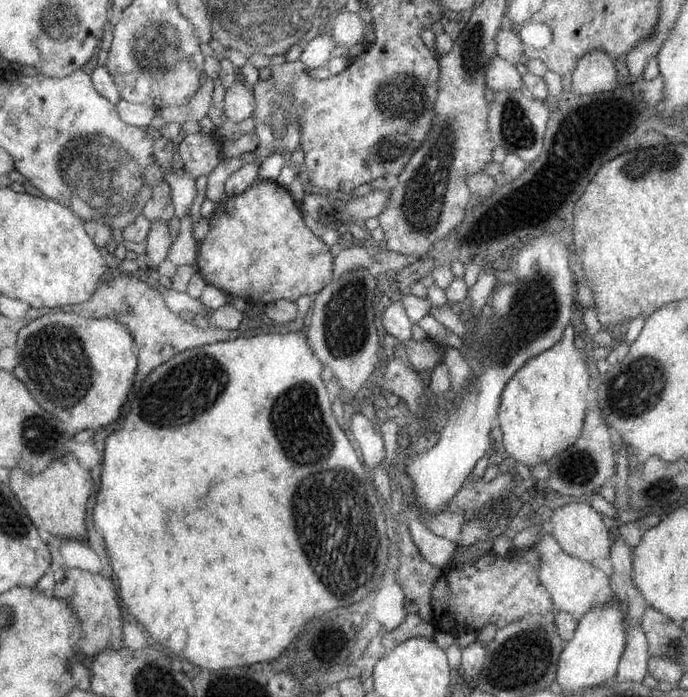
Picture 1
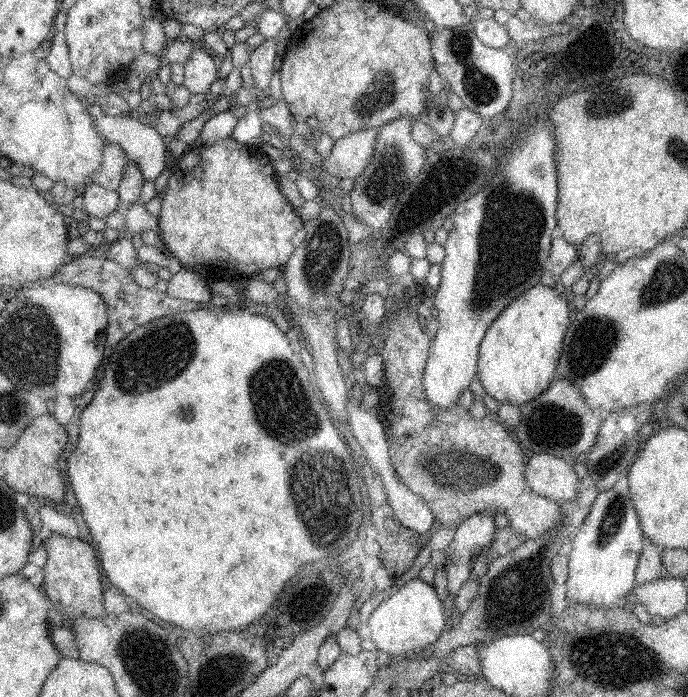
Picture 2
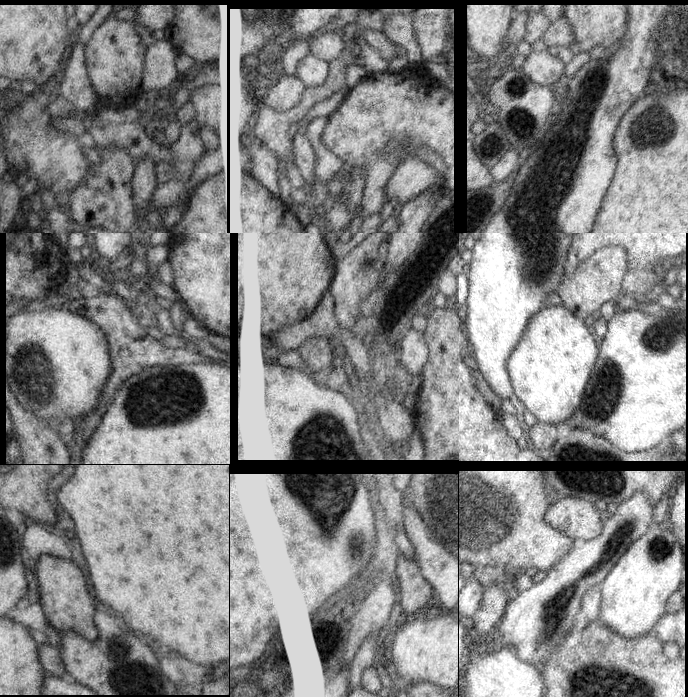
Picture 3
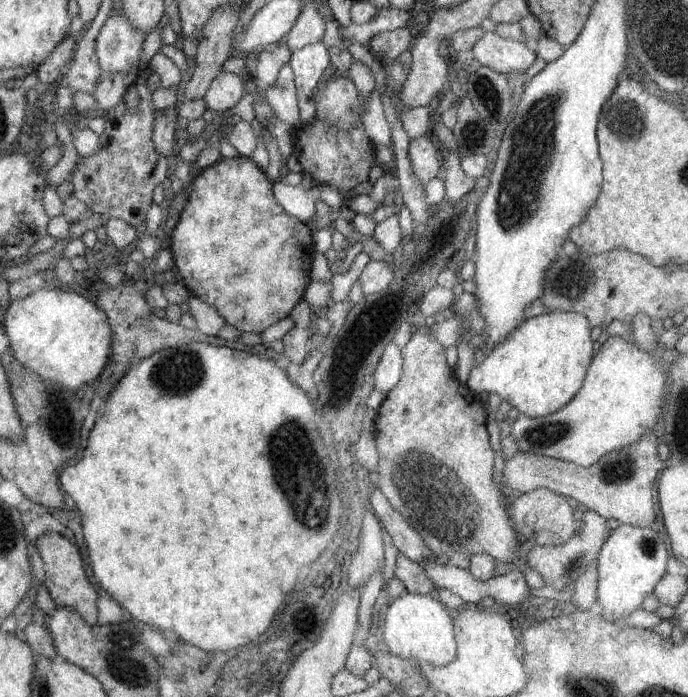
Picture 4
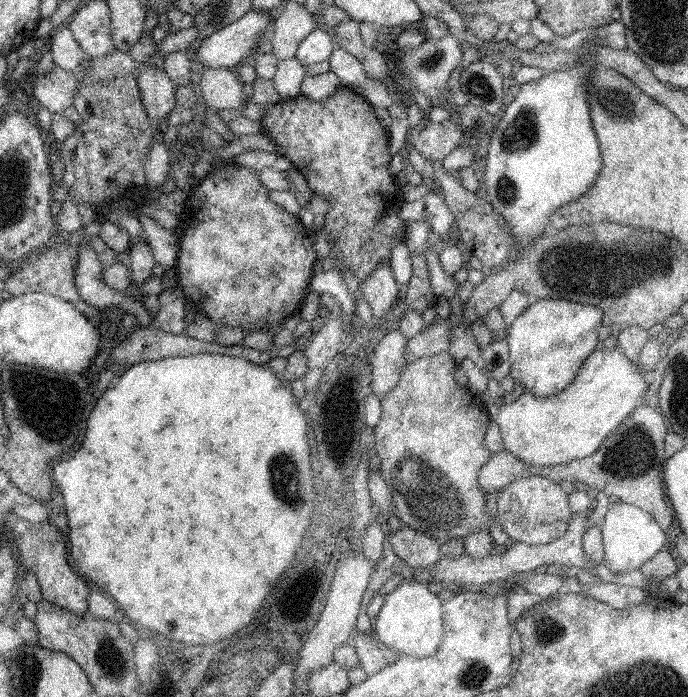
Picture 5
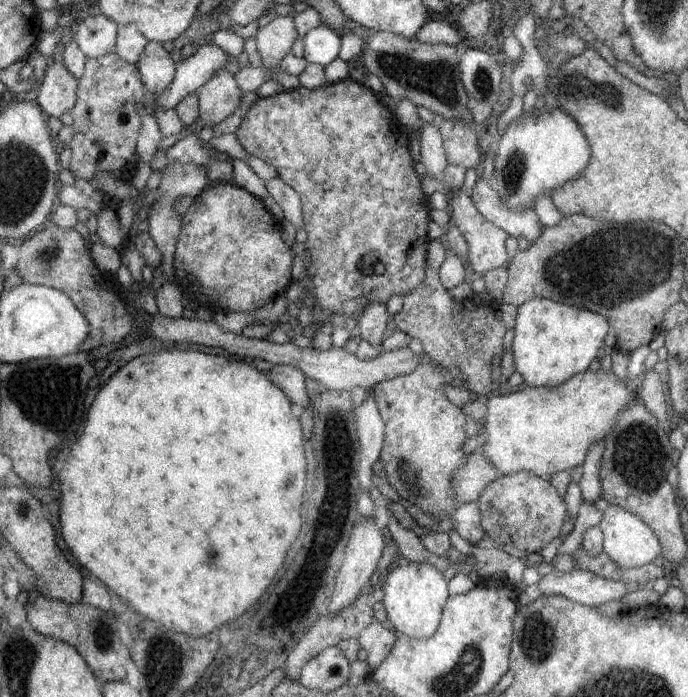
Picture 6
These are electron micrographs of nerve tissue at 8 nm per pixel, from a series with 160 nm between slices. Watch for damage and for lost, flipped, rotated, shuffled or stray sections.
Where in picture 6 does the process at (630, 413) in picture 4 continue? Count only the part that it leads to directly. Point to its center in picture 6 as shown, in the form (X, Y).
(541, 430)

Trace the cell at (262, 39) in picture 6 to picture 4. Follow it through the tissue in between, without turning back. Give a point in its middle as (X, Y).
(310, 28)

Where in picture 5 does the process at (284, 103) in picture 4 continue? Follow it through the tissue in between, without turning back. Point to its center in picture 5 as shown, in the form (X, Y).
(289, 73)

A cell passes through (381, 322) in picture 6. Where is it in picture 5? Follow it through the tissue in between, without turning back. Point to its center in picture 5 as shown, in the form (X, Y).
(380, 287)

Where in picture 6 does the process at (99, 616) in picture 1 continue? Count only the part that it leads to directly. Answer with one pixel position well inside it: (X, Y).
(18, 514)

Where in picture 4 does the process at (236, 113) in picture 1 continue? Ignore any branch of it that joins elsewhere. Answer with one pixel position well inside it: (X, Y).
(225, 91)

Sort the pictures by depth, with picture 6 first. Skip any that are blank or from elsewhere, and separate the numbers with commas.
6, 5, 4, 3, 2, 1

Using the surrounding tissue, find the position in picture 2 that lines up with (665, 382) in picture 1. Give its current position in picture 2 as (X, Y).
(641, 326)

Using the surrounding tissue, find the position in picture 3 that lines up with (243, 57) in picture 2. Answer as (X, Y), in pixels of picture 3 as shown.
(279, 101)

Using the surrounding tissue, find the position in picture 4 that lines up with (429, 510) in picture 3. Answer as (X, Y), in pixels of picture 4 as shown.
(409, 500)

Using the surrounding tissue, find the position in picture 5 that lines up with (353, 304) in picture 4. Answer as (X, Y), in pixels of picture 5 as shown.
(360, 298)

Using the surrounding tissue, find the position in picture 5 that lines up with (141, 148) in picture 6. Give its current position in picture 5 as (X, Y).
(137, 144)

